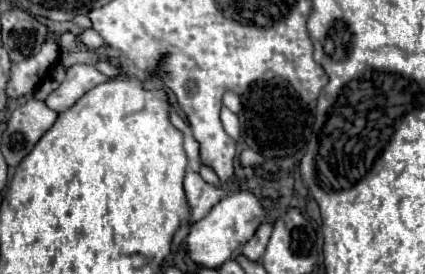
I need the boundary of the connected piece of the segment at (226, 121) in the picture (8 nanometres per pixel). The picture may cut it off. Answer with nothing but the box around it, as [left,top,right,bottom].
[221,107,239,141]

